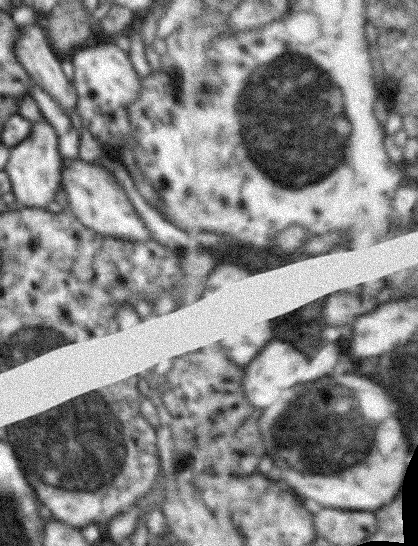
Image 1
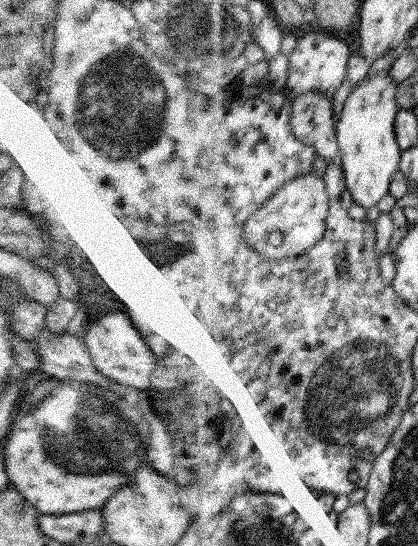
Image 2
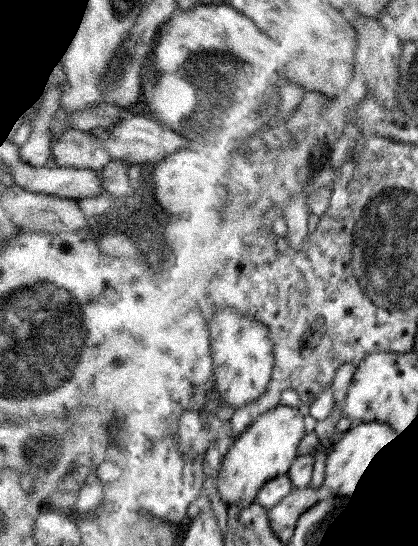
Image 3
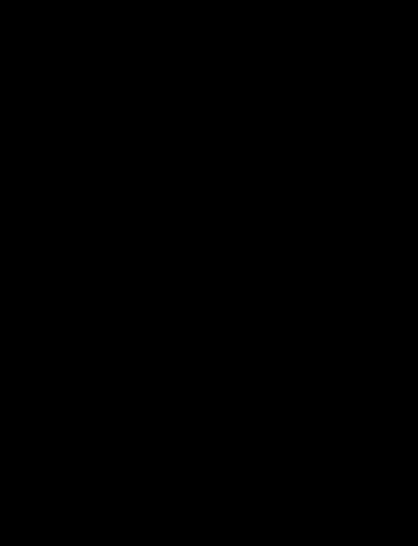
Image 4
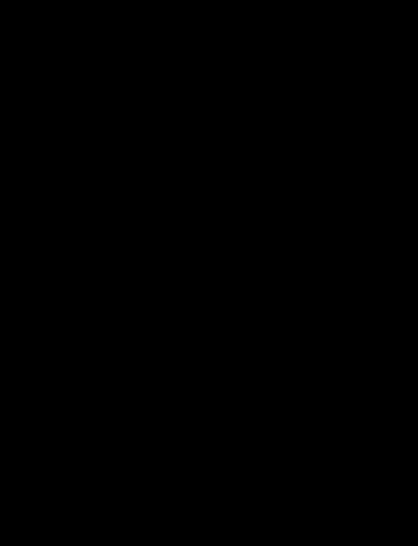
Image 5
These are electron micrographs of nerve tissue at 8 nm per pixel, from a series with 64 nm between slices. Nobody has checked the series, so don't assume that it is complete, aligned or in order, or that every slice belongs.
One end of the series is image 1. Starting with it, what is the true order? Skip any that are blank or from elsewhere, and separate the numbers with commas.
1, 3, 2

